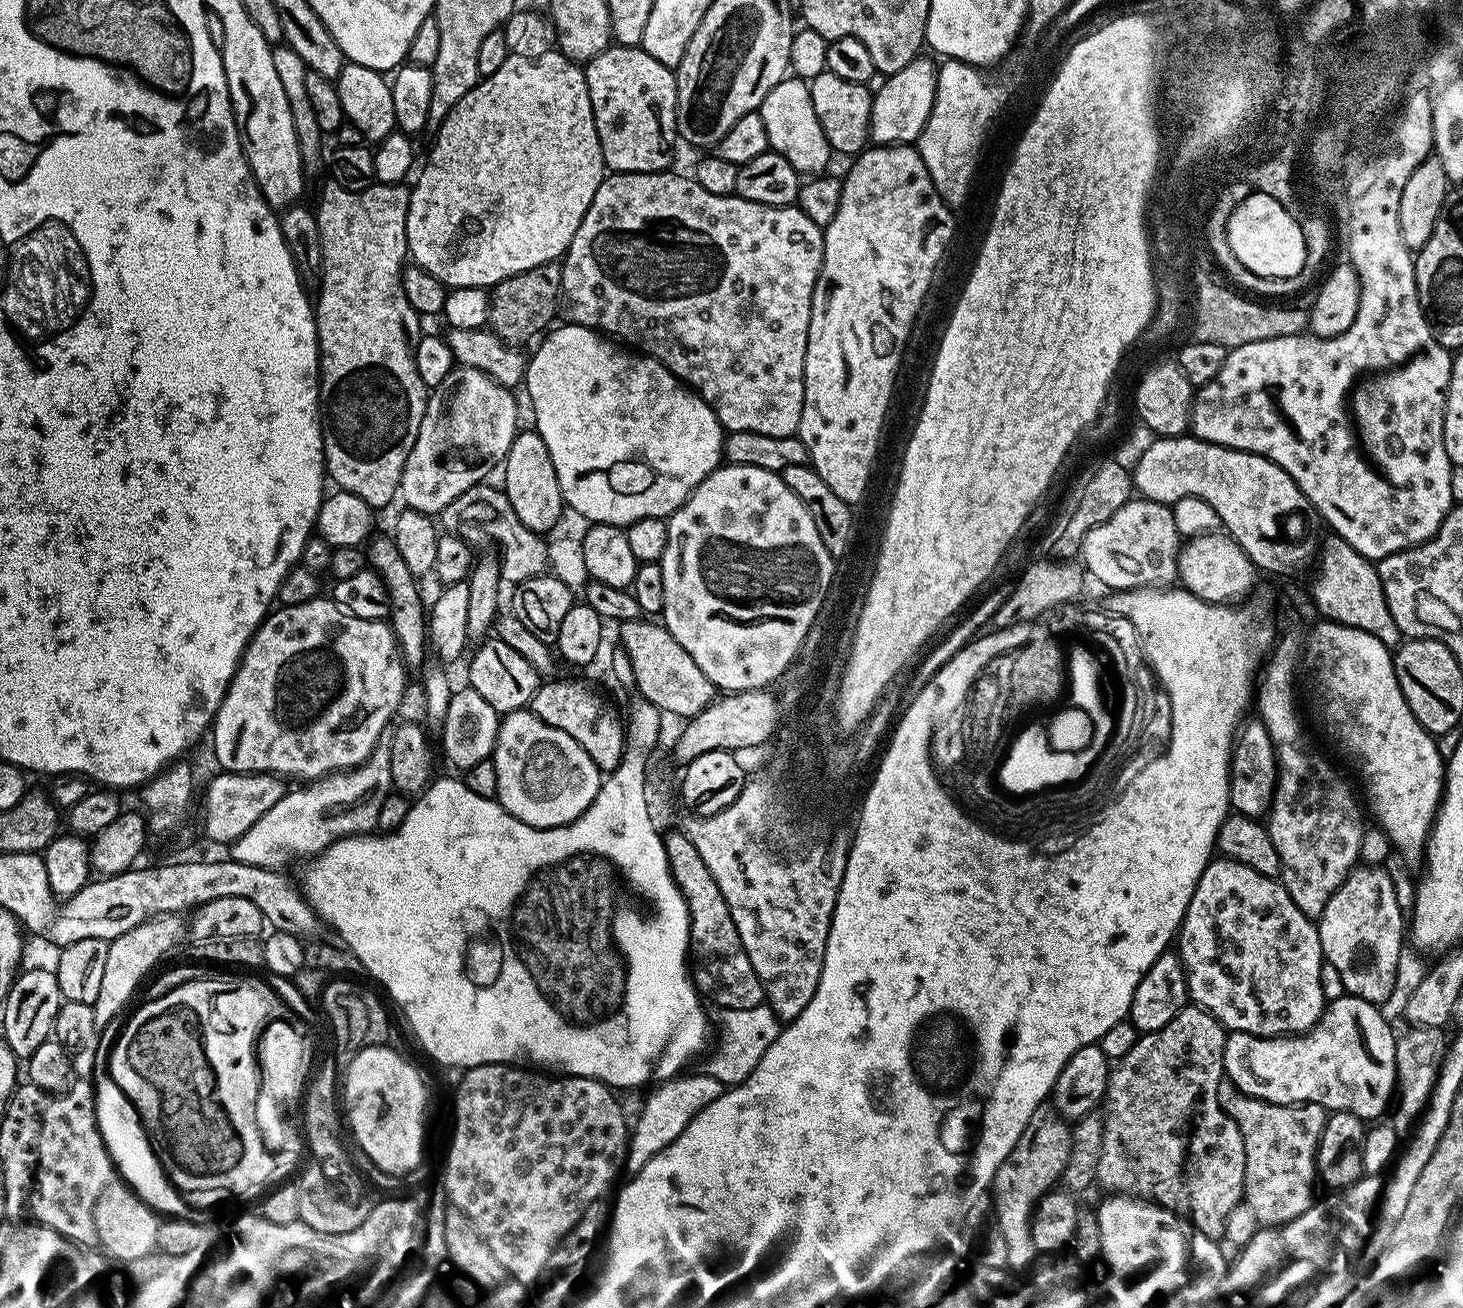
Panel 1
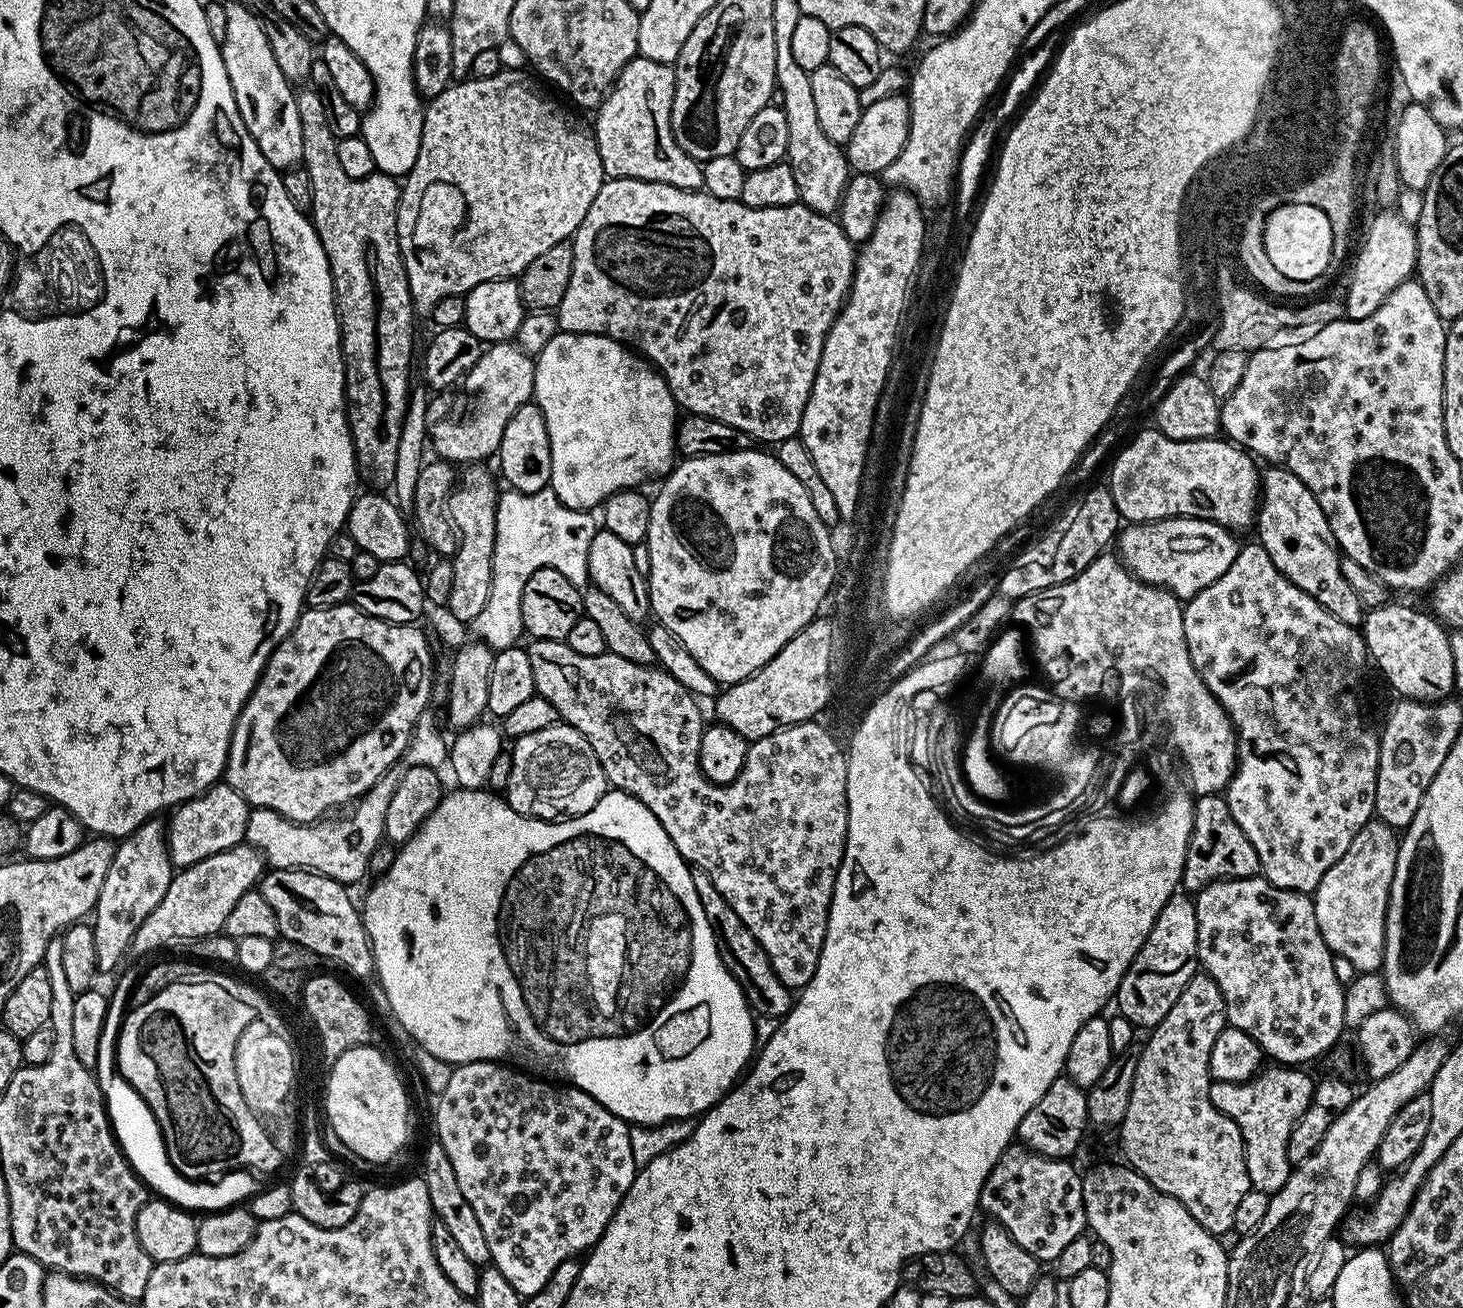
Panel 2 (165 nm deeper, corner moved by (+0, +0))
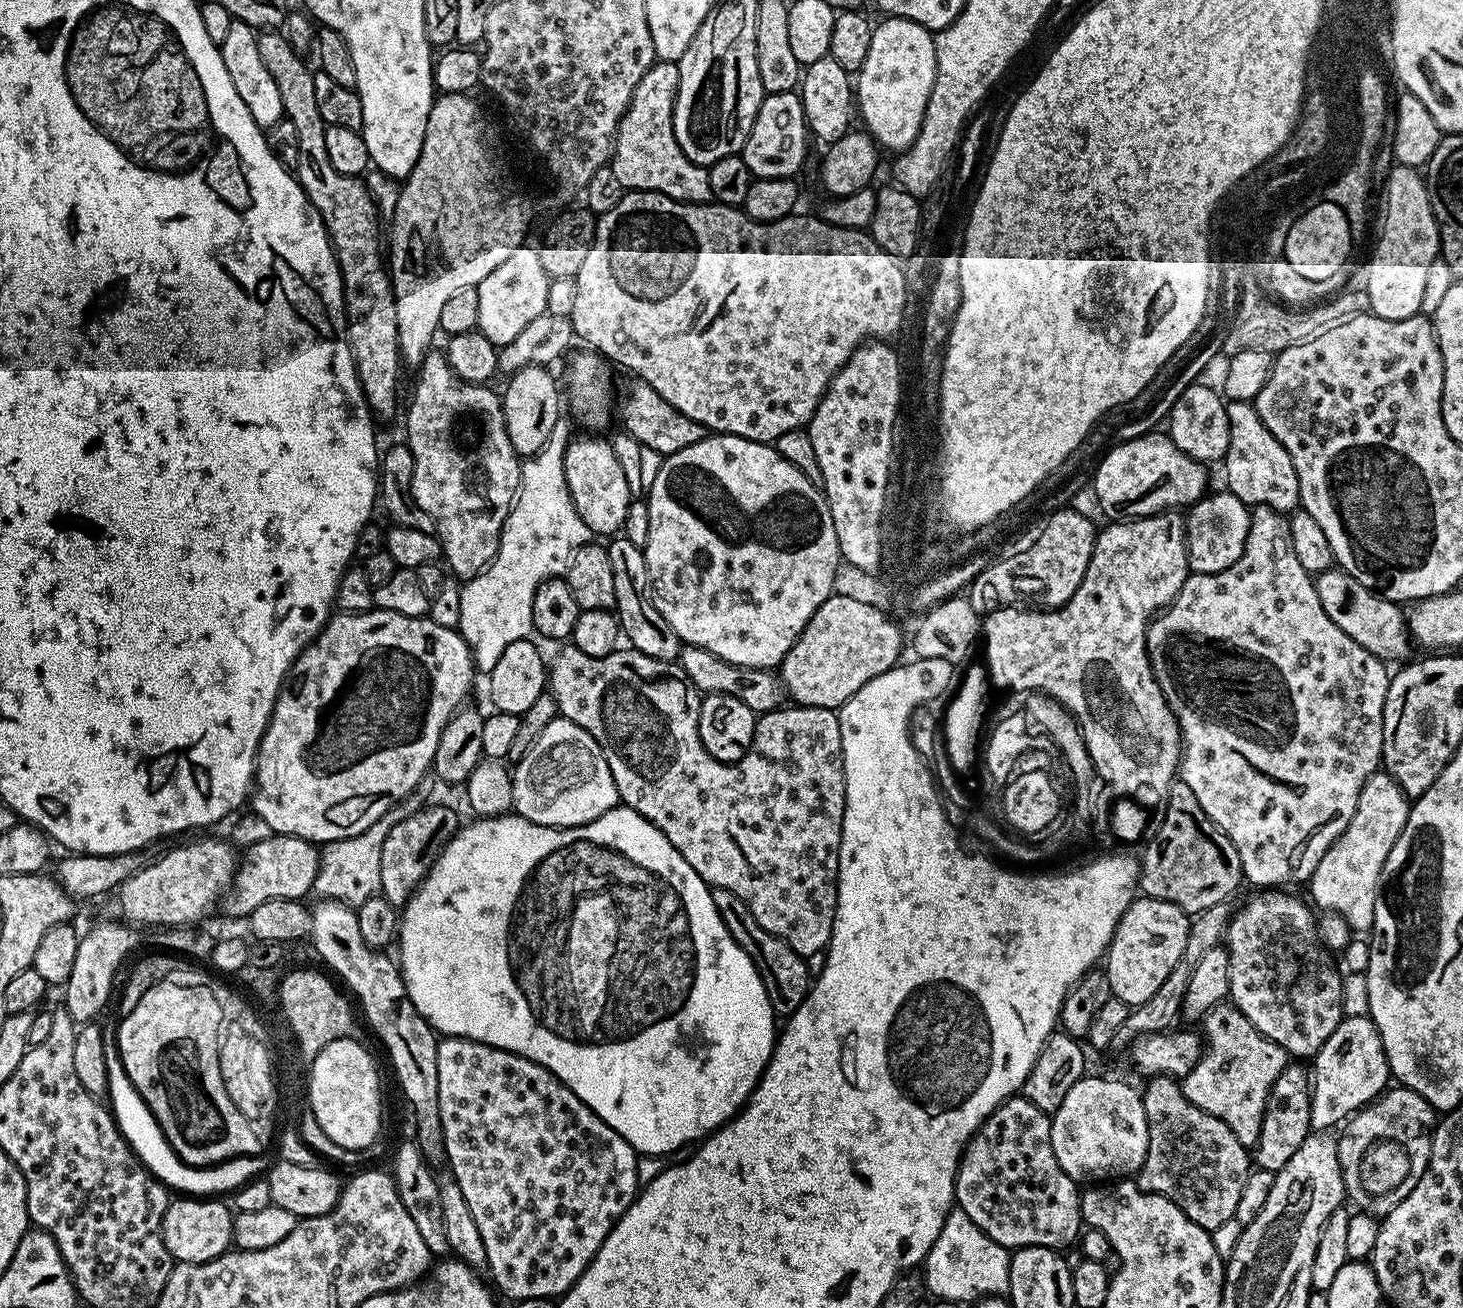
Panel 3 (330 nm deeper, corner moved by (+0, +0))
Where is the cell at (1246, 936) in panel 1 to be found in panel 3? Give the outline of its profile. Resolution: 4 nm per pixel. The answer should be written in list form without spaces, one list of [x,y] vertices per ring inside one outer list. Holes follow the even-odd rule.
[[[1268,890],[1265,892],[1268,893],[1262,896],[1250,897],[1240,909],[1237,907],[1228,922],[1226,929],[1226,947],[1230,958],[1230,990],[1228,994],[1231,1003],[1235,1004],[1238,1010],[1242,1010],[1242,1014],[1246,1014],[1246,1018],[1250,1018],[1250,1022],[1254,1022],[1257,1030],[1266,1038],[1270,1038],[1270,1042],[1285,1048],[1289,1057],[1304,1058],[1300,1056],[1308,1056],[1307,1058],[1312,1058],[1315,1057],[1317,1050],[1326,1042],[1326,1038],[1330,1038],[1330,1034],[1334,1034],[1334,1030],[1345,1017],[1344,976],[1342,972],[1336,969],[1336,964],[1332,961],[1333,953],[1324,947],[1324,941],[1320,938],[1317,917],[1315,915],[1312,917],[1313,909],[1307,903],[1304,905],[1298,897],[1287,896],[1284,890]]]

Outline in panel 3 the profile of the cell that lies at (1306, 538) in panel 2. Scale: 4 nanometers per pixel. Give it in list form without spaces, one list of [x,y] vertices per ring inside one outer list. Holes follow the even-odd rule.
[[[1234,400],[1228,404],[1230,422],[1230,446],[1226,450],[1222,467],[1228,479],[1227,491],[1234,493],[1243,504],[1273,508],[1278,514],[1291,514],[1300,508],[1300,487],[1298,474],[1290,454],[1266,430],[1266,422],[1258,418],[1255,403],[1247,400]]]

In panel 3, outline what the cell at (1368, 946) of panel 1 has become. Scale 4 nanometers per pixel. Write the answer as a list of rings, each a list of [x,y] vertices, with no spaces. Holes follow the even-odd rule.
[[[1377,770],[1362,788],[1358,796],[1358,810],[1350,818],[1343,834],[1322,854],[1322,862],[1314,870],[1310,887],[1311,903],[1328,914],[1339,914],[1353,933],[1367,933],[1374,922],[1374,902],[1380,889],[1380,875],[1394,842],[1402,834],[1408,821],[1409,797],[1394,782],[1394,778],[1383,770]]]

